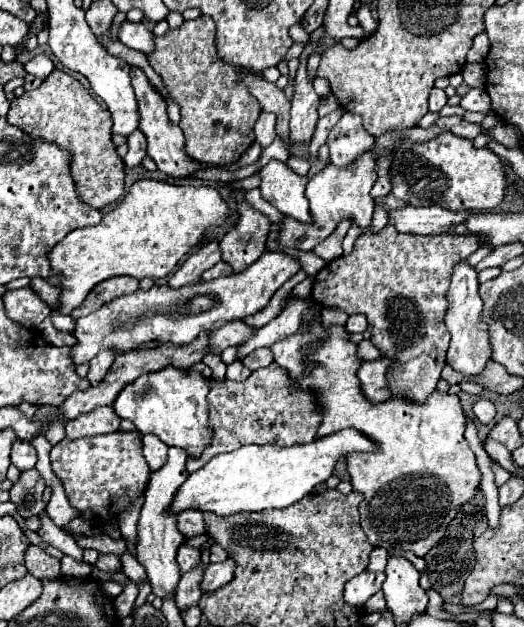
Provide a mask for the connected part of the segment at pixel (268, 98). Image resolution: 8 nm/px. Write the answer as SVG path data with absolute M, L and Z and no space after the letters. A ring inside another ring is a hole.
M244 74L242 84L246 84L246 88L250 88L250 94L260 102L264 112L274 112L278 116L276 122L276 132L280 136L284 136L288 140L288 112L290 112L290 102L286 100L284 92L280 88L276 88L272 82L264 80L258 74Z

